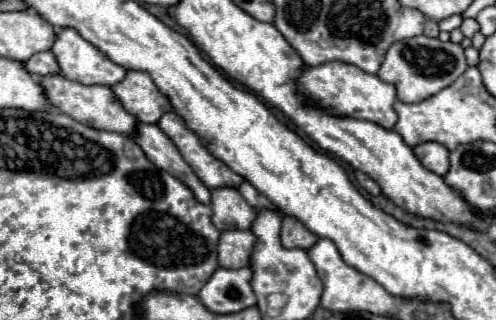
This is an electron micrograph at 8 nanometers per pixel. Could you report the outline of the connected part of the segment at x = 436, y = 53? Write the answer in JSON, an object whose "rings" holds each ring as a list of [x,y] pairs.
{"rings":[[[417,35],[405,41],[397,41],[389,47],[385,61],[377,73],[377,77],[385,83],[395,85],[397,97],[403,103],[419,103],[441,89],[449,87],[463,71],[467,69],[467,61],[463,55],[463,47],[459,43],[443,43],[439,39],[429,39],[425,35]]]}

